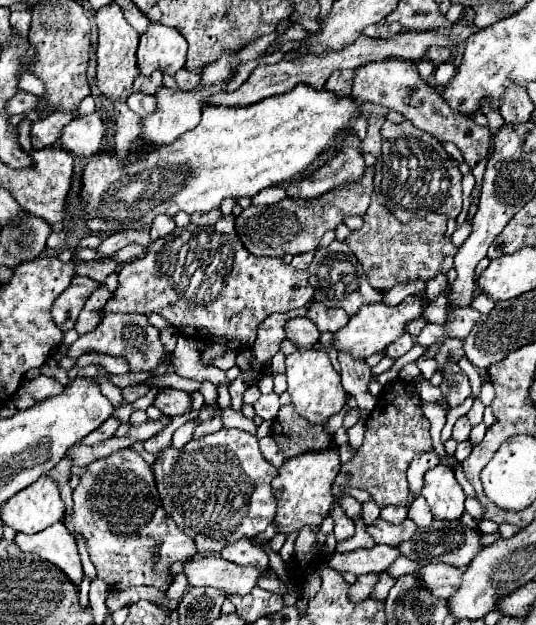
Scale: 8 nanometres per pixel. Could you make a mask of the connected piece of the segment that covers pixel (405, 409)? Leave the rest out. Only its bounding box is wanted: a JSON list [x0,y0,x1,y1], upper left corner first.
[332,380,432,506]

